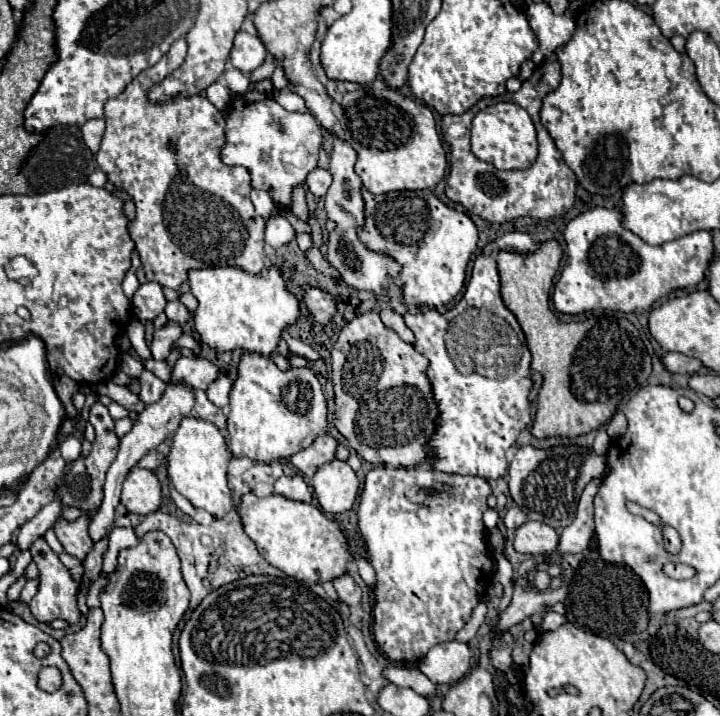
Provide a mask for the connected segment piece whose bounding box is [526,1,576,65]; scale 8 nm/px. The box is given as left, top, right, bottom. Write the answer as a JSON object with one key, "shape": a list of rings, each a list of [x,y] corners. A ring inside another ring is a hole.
{"shape":[[[544,1],[532,3],[526,9],[526,17],[538,41],[538,47],[532,55],[532,61],[536,65],[542,65],[552,55],[556,55],[556,51],[572,39],[572,33],[576,29],[572,13],[566,11],[564,15],[554,15]]]}

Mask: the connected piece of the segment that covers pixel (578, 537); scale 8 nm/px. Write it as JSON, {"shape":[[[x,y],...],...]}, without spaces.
{"shape":[[[594,479],[582,491],[576,519],[572,521],[572,525],[562,529],[562,533],[560,533],[560,541],[556,547],[560,553],[578,553],[578,551],[584,551],[588,547],[590,537],[594,533],[592,501],[594,501],[594,495],[598,491],[598,485],[600,485],[600,479]]]}

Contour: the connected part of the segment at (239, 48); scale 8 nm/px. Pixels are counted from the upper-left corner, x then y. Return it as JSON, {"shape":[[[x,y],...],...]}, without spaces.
{"shape":[[[238,31],[236,39],[234,39],[234,47],[230,53],[230,63],[240,69],[242,73],[252,73],[256,67],[260,67],[264,63],[266,57],[266,49],[262,45],[262,41],[246,31]]]}

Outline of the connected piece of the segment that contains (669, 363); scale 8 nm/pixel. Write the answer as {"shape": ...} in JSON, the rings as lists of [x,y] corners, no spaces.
{"shape":[[[664,353],[660,357],[660,361],[662,361],[664,369],[670,371],[670,373],[688,373],[688,375],[692,375],[692,373],[696,373],[696,371],[702,369],[698,359],[686,357],[682,353]]]}

